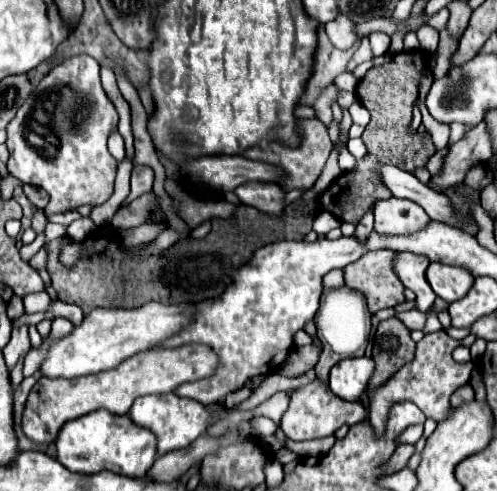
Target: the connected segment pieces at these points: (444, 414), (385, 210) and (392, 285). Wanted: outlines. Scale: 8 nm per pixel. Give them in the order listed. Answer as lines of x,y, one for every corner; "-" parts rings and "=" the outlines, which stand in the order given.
435,331
425,335
415,349
415,357
409,365
405,365
405,369
399,369
389,381
387,385
381,385
381,389
377,389
377,393
369,393
369,389
365,391
371,403
370,423
375,427
377,433
383,433
385,429
385,421
387,421
387,411
395,401
403,401
409,399
413,401
421,411
425,411
427,417
435,419
435,421
443,421
449,417
451,413
451,405
449,405
449,397
451,393
469,383
469,375
473,369
473,363
457,363
453,361
451,353
455,347
459,347
461,343
451,339
445,331
=
391,197
375,203
375,231
379,235
409,235
429,225
429,215
409,199
=
389,249
365,253
345,267
345,285
365,295
371,313
405,303
405,287
393,273
393,253

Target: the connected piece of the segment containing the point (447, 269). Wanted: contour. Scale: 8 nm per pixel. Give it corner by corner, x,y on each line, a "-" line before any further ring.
431,263
427,269
427,281
435,289
437,297
441,297
447,303
453,303
467,295
475,279
473,275
467,273
467,269
443,263

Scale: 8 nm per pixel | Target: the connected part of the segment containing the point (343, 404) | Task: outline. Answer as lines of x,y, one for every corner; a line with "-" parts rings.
317,379
301,389
297,389
289,401
289,411
285,411
281,419
283,433
293,441
307,441
307,439
321,439
327,435
333,435
341,425
355,425
361,423
367,415
367,407
357,401
345,401
331,393
329,387
321,385

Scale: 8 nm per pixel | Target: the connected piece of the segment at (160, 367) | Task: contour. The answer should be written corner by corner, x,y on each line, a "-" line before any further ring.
183,345
137,353
125,359
119,367
93,375
83,375
75,379
41,377
37,385
31,389
29,399
25,403
23,431
35,443
53,443
61,425
69,419
87,415
97,409
107,409
115,415
127,415
137,397
171,393
183,383
213,377
217,365
219,365
217,353
207,345

